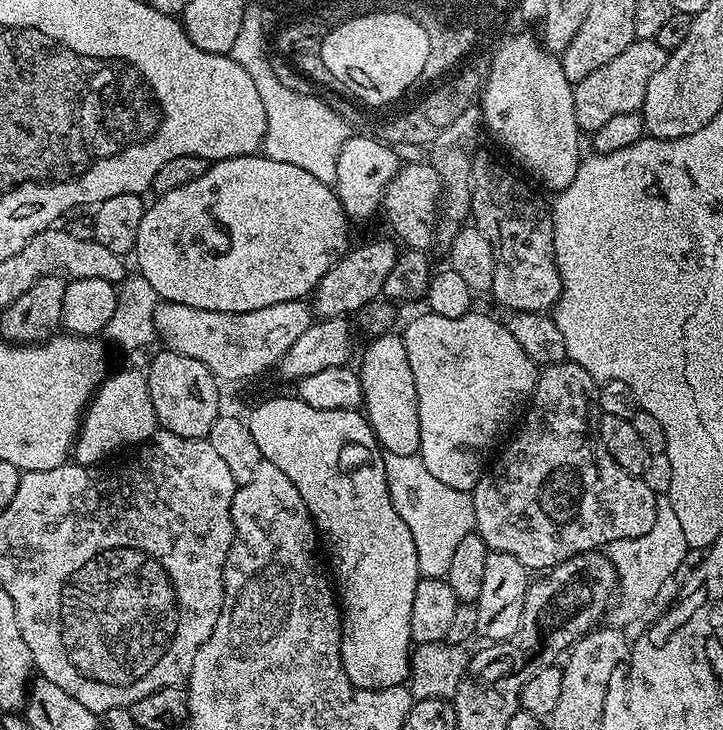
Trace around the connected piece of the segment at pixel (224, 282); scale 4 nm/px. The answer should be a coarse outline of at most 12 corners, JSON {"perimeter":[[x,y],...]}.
{"perimeter":[[263,154],[145,207],[161,301],[304,300],[350,248],[341,197]]}

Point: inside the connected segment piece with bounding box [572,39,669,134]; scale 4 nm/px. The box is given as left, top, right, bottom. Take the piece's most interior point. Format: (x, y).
(619, 87)

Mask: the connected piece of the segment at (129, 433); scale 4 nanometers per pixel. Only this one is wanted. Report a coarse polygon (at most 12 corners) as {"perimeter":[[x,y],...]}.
{"perimeter":[[113,371],[80,421],[77,464],[158,431],[148,377]]}

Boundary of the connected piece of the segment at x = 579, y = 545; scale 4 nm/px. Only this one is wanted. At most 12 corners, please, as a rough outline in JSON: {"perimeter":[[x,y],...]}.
{"perimeter":[[536,377],[470,493],[488,549],[554,568],[656,521],[588,433],[594,381]]}

